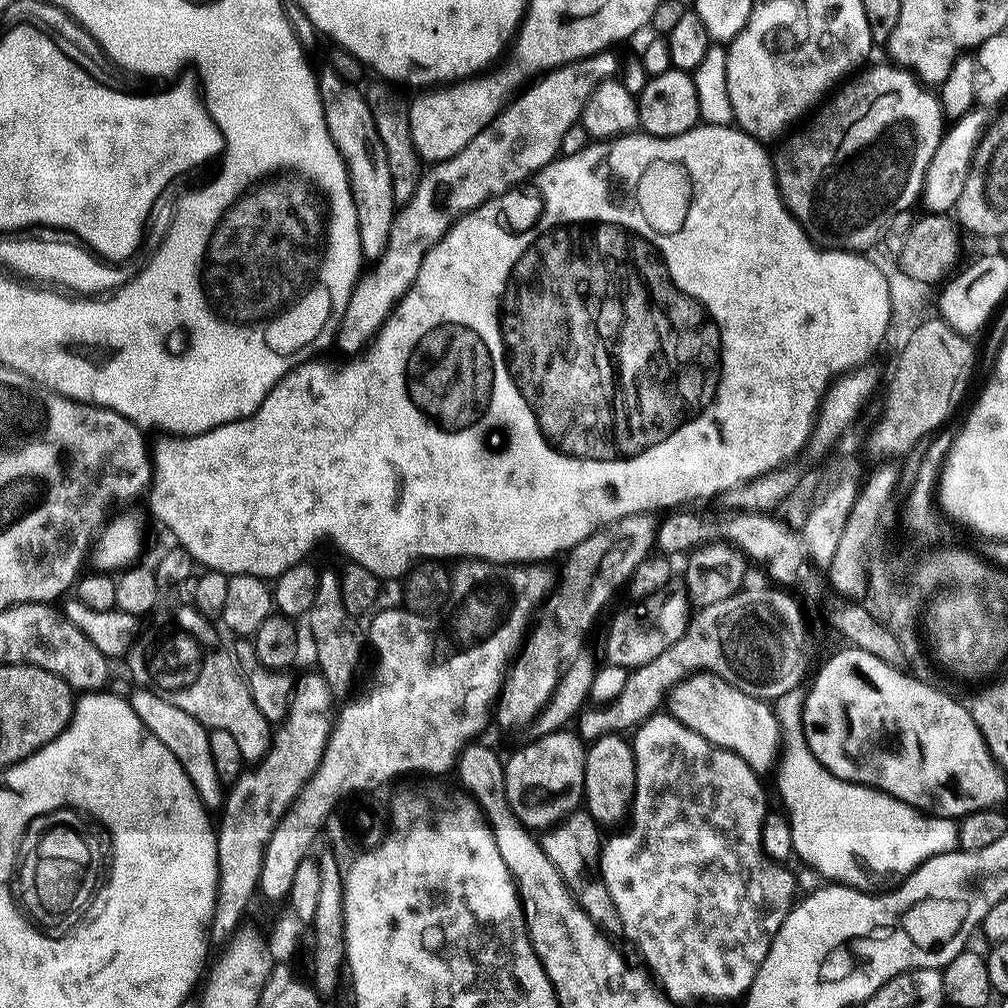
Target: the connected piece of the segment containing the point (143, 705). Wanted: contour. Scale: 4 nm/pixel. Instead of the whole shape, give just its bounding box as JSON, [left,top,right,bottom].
[130,687,226,810]

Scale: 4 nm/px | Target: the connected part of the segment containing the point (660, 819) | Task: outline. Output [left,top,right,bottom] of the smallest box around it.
[600,714,796,1005]

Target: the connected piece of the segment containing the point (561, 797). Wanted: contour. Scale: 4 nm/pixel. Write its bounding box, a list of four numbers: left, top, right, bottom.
[504,730,586,830]

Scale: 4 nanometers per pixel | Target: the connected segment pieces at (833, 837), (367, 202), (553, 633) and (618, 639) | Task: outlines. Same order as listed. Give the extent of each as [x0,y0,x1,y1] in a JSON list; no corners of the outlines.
[[774,690,957,889],[316,66,398,262],[494,512,658,728],[604,582,690,670]]

